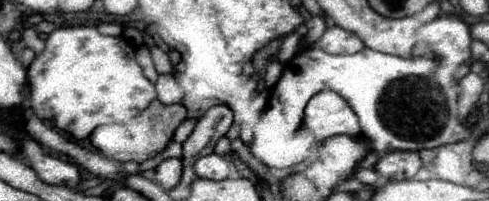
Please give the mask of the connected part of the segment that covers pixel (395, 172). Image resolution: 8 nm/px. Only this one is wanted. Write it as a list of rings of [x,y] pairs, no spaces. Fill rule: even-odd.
[[[390,151],[378,159],[374,171],[382,179],[410,179],[418,173],[422,161],[414,151]]]

